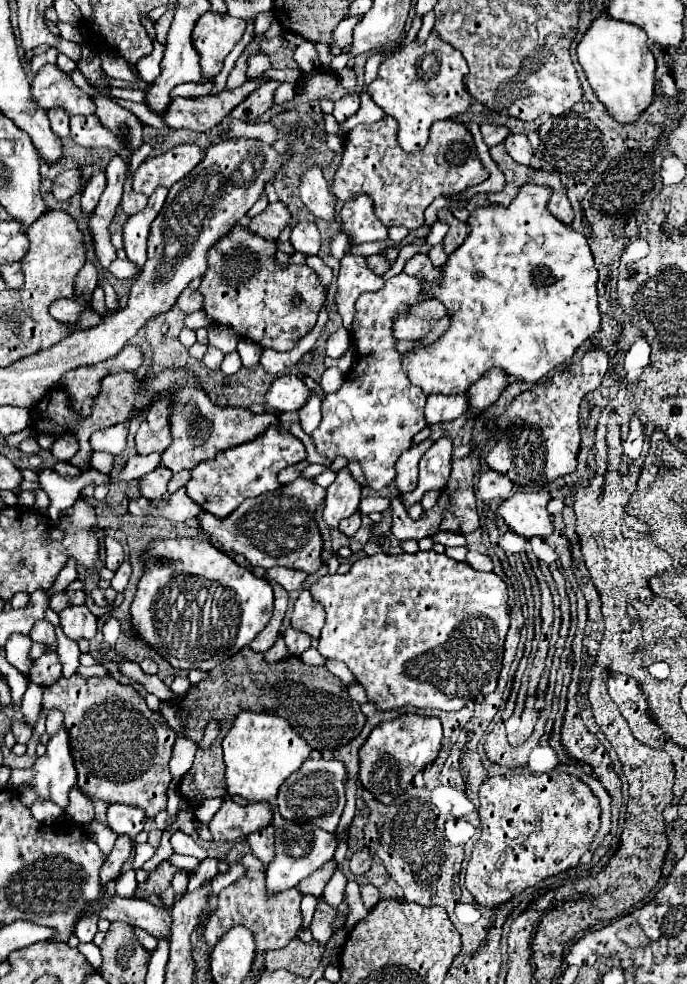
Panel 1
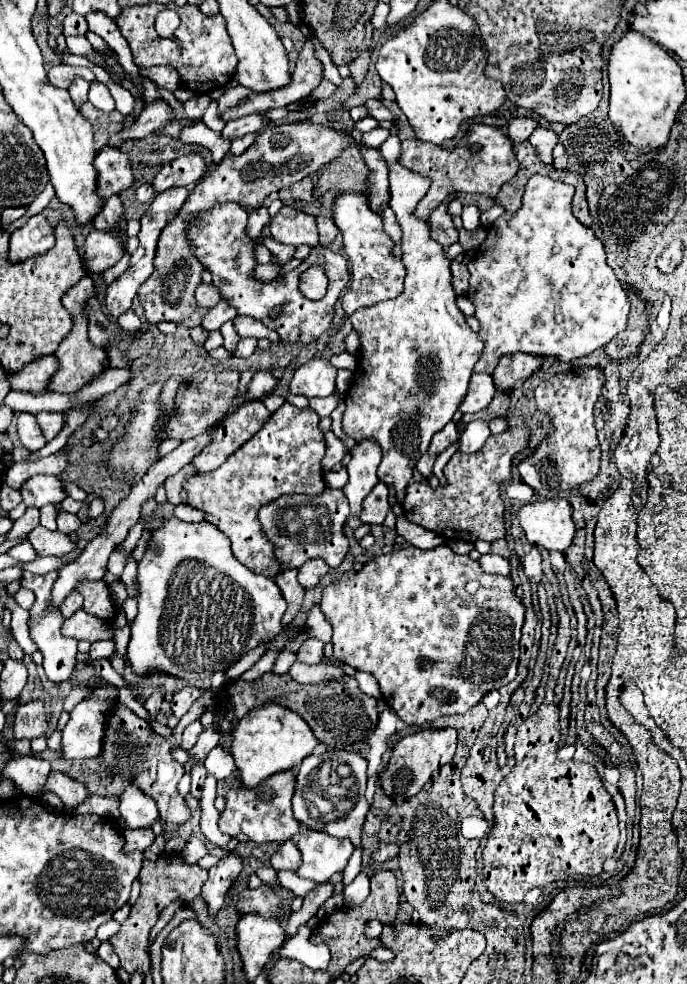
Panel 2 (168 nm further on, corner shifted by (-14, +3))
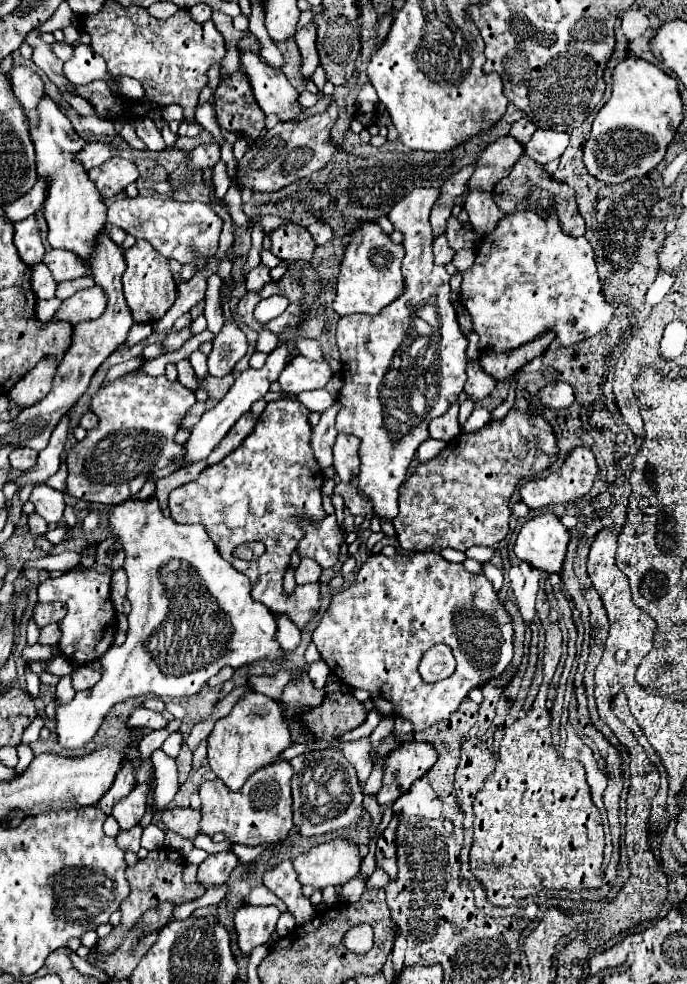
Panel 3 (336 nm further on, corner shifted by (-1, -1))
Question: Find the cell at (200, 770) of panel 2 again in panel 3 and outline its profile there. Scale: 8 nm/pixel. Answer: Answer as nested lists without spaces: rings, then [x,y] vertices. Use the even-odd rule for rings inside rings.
[[[199,833],[199,835],[195,837],[195,841],[193,841],[193,843],[195,843],[195,847],[199,847],[199,849],[205,849],[207,853],[229,851],[232,845],[229,840],[225,840],[223,843],[215,843],[211,837],[205,837],[203,833]]]

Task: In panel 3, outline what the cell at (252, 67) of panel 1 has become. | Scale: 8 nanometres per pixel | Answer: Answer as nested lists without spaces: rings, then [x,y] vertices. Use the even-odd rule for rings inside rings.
[[[241,51],[239,65],[251,81],[255,101],[265,115],[277,113],[281,121],[291,121],[301,113],[301,107],[297,103],[299,91],[287,81],[283,71],[265,63],[261,53]]]

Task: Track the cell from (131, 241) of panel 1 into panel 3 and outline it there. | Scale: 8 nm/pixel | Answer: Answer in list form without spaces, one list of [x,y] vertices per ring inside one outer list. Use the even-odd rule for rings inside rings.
[[[95,285],[91,289],[83,289],[83,291],[75,293],[71,299],[63,301],[55,319],[69,321],[75,325],[79,321],[99,319],[103,315],[105,307],[107,307],[107,293],[103,293],[103,289],[99,289],[99,285]]]

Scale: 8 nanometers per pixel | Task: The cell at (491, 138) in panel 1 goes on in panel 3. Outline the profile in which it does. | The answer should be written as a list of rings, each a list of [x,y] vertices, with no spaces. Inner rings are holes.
[[[525,117],[525,119],[519,119],[519,121],[515,121],[513,125],[511,125],[511,129],[509,129],[509,135],[511,137],[515,137],[517,141],[521,141],[523,145],[531,139],[531,135],[533,135],[533,131],[535,131],[537,127]]]

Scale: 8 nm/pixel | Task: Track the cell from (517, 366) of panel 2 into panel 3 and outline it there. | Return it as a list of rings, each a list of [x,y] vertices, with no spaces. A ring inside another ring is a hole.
[[[547,333],[519,349],[513,349],[509,353],[495,353],[491,349],[483,351],[481,353],[481,359],[479,359],[479,365],[485,369],[487,375],[491,375],[493,379],[497,381],[503,381],[503,379],[509,379],[513,377],[523,365],[531,363],[535,357],[543,355],[545,349],[549,347],[549,343],[553,341],[553,333]]]

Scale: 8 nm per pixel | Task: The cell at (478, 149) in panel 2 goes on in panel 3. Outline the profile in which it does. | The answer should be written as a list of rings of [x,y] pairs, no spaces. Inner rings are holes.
[[[501,137],[479,151],[475,159],[475,173],[471,175],[467,187],[479,191],[493,191],[495,183],[509,175],[515,161],[523,155],[523,145],[513,137]]]

